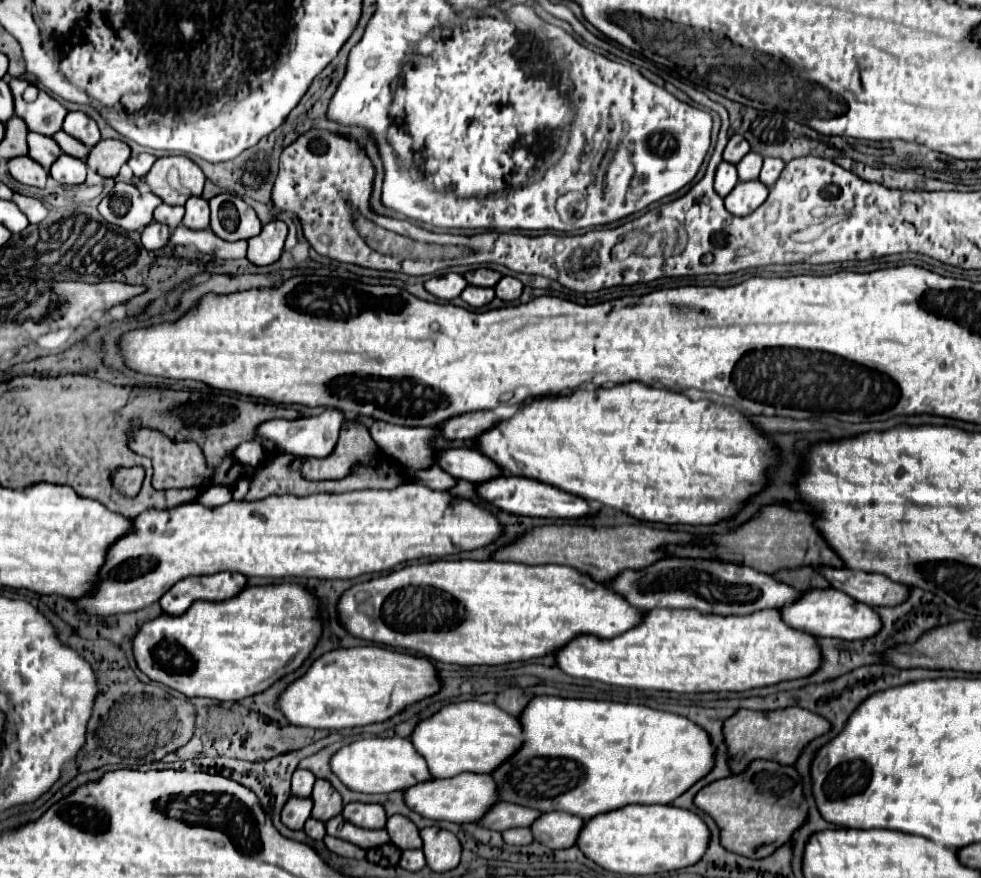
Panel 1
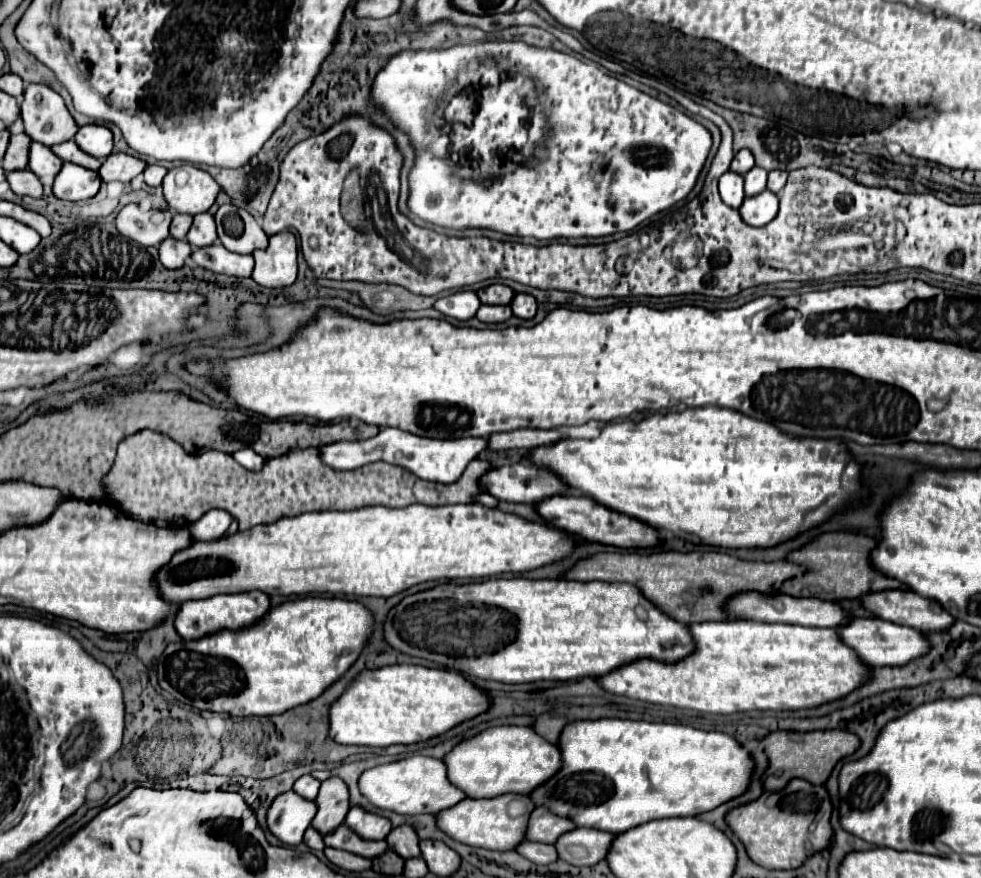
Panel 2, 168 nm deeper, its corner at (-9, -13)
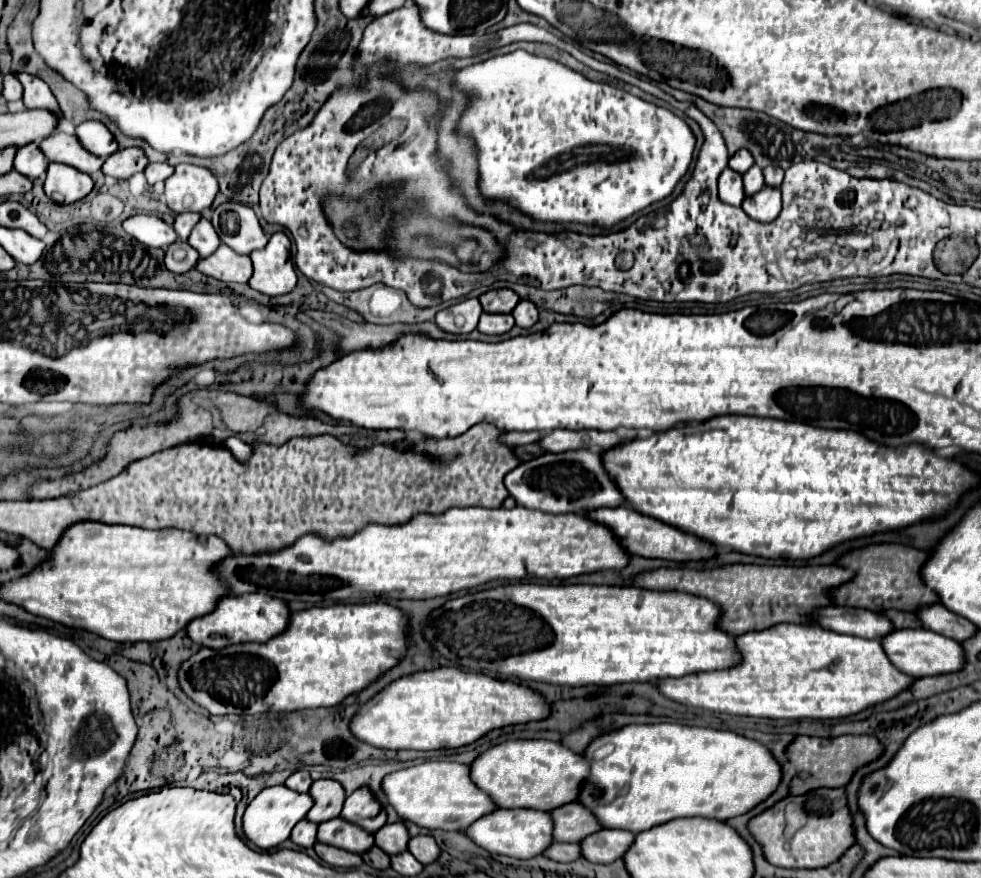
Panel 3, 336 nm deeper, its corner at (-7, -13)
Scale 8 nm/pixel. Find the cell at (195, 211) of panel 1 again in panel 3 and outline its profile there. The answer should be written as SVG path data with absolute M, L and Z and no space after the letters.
M202 218L202 220L194 226L194 230L192 230L190 238L188 238L188 244L198 250L200 258L208 258L208 256L214 254L214 250L220 246L220 238L218 238L216 230L212 228L212 224L210 224L206 218Z

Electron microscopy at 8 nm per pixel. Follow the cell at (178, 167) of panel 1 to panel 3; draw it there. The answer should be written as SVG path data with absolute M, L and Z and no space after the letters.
M178 164L166 180L166 204L172 212L202 212L210 208L218 194L218 182L208 168Z

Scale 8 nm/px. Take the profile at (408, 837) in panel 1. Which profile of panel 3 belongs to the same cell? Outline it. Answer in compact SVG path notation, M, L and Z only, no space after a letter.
M396 822L396 824L386 824L384 828L380 828L376 834L374 834L374 838L376 838L376 846L378 848L382 848L386 854L400 854L400 852L404 852L408 846L408 840L410 840L410 836L408 836L408 830L406 830L406 826L402 824L402 822Z

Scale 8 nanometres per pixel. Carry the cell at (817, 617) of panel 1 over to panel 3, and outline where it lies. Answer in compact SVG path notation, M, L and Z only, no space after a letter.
M918 628L918 630L896 630L892 634L888 634L886 638L882 638L882 646L888 654L888 658L892 662L896 662L896 666L916 678L924 678L924 676L936 676L936 674L952 674L964 668L964 648L960 642L946 638L942 634L936 634L932 630L926 628Z

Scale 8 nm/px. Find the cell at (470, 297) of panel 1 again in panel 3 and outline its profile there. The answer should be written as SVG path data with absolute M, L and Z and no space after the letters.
M482 314L478 330L488 336L500 336L514 328L512 314Z

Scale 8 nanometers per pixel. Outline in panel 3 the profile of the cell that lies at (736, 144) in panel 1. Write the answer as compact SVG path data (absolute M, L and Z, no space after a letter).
M738 150L732 158L730 158L730 168L732 170L736 170L738 174L744 174L750 166L754 164L754 160L752 160L752 154L748 152L748 150Z

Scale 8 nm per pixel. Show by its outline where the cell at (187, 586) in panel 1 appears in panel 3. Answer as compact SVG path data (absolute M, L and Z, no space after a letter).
M240 594L240 596L226 596L220 600L218 608L212 614L196 618L188 624L188 636L204 648L220 650L232 644L242 642L268 642L270 638L282 634L290 624L290 608L284 600L272 598L268 594Z

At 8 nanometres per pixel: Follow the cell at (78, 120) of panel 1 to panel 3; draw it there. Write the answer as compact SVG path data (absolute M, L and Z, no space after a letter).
M96 120L82 122L76 128L76 136L80 138L82 146L88 152L92 152L94 156L100 156L100 158L108 158L110 154L114 154L118 150L118 142L116 142L114 134L102 122L96 122Z

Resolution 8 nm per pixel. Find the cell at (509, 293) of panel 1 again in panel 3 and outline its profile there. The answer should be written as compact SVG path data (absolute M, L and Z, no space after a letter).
M520 300L518 306L516 306L516 310L512 312L512 316L516 318L516 324L520 328L532 328L538 322L538 308L532 302Z

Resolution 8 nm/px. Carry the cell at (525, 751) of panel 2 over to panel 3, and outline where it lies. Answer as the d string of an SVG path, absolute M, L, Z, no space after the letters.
M512 740L486 750L470 766L470 776L480 790L484 790L500 808L532 808L542 812L552 812L564 804L576 802L582 782L590 776L590 766L584 756L572 752L570 748L550 742L550 740Z

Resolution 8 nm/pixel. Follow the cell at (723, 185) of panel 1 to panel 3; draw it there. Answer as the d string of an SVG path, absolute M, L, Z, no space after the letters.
M726 168L718 178L718 192L720 200L730 206L740 206L744 200L744 188L742 188L742 176L730 168Z

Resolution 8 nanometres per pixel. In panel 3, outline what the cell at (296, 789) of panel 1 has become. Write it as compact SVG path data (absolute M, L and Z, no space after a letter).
M298 770L286 780L286 786L294 792L308 792L310 784L312 784L312 778L310 778L308 770Z

